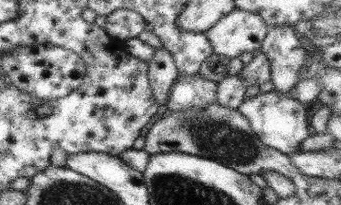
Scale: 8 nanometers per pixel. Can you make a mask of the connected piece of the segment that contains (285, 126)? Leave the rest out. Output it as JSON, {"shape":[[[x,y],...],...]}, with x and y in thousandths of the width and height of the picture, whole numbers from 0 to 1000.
{"shape":[[[815,449],[757,454],[727,473],[698,517],[695,541],[724,576],[748,668],[786,722],[827,751],[880,737],[877,702],[903,663],[903,595],[897,590],[897,517],[853,473]]]}

